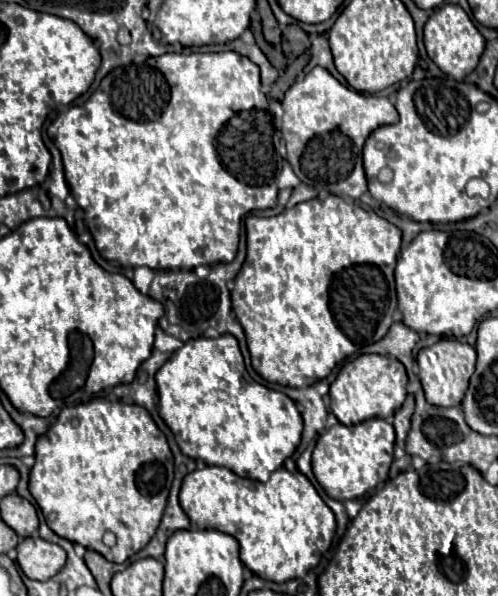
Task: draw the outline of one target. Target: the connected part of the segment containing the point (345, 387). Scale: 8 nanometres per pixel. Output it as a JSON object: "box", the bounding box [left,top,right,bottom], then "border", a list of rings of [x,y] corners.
{"box":[329,354,407,426],"border":[[[361,354],[355,360],[345,362],[339,370],[329,388],[329,408],[345,426],[359,424],[369,418],[391,418],[405,400],[405,386],[407,374],[399,360],[381,354]]]}

